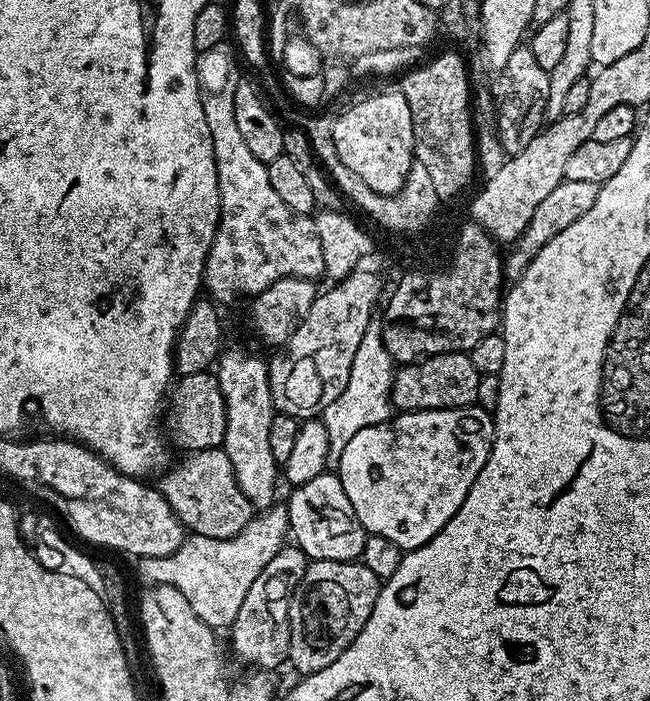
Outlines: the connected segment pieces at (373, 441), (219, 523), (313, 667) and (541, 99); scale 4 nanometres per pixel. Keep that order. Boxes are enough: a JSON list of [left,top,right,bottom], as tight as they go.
[[338,403,496,550],[158,447,254,538],[288,560,382,677],[494,46,550,156]]

